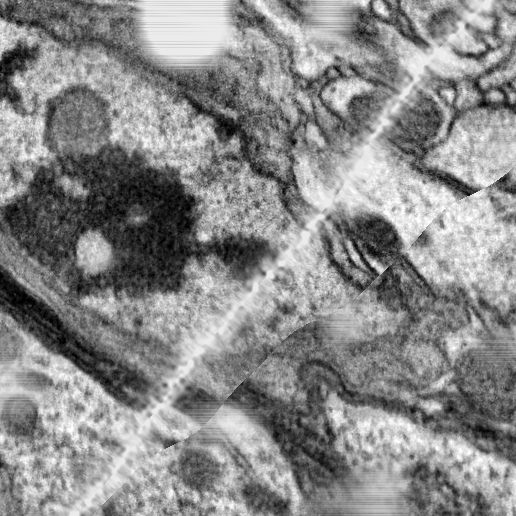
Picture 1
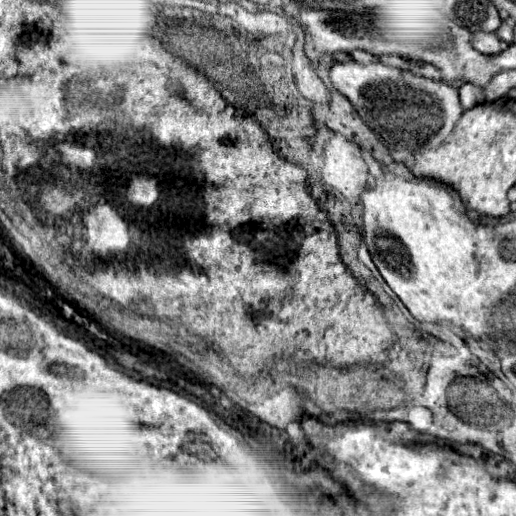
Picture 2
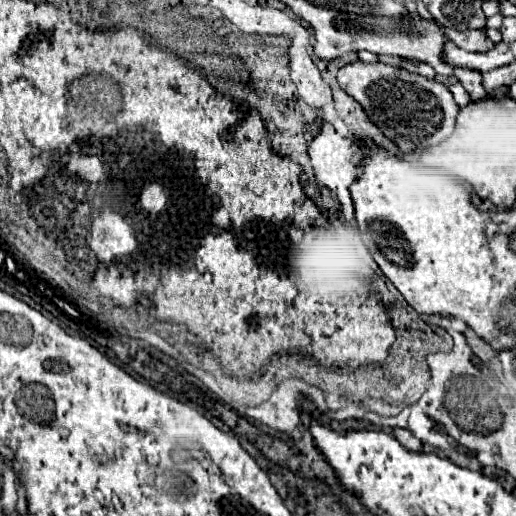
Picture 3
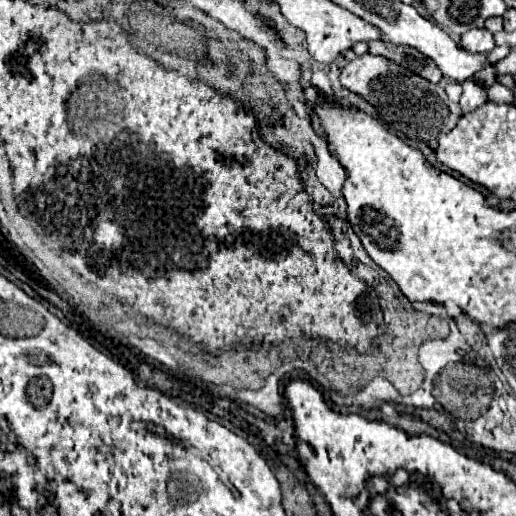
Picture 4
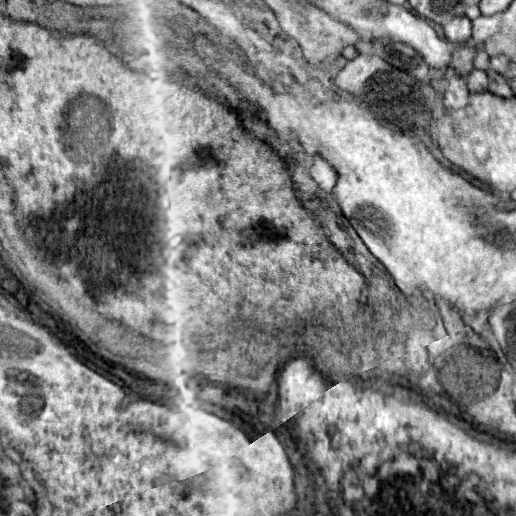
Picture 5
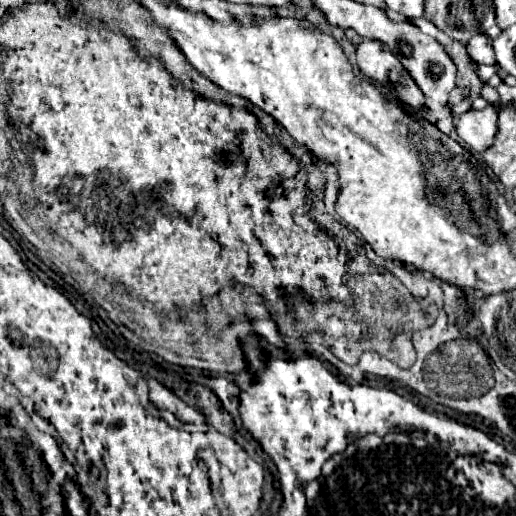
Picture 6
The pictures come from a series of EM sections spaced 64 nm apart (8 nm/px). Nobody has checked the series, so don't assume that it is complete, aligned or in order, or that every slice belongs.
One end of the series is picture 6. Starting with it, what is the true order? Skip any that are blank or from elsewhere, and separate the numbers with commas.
6, 5, 4, 1, 3, 2

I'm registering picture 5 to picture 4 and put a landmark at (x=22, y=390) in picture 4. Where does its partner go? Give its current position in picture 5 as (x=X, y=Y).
(x=12, y=408)

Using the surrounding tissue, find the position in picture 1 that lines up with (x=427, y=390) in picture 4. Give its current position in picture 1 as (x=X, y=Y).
(x=444, y=373)

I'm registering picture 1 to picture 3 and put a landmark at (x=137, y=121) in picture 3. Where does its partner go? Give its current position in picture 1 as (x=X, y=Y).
(x=120, y=138)

